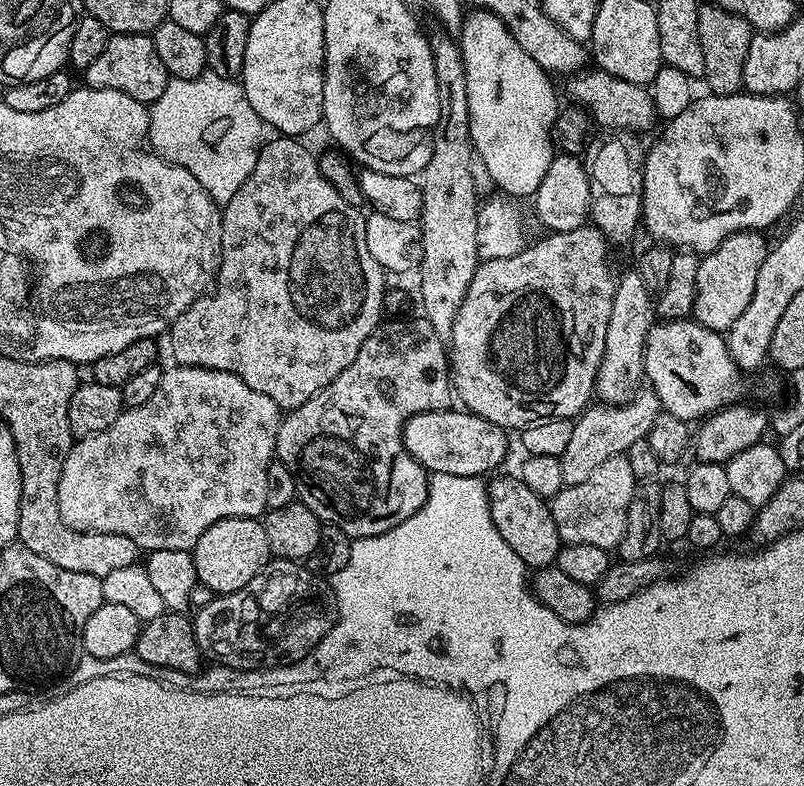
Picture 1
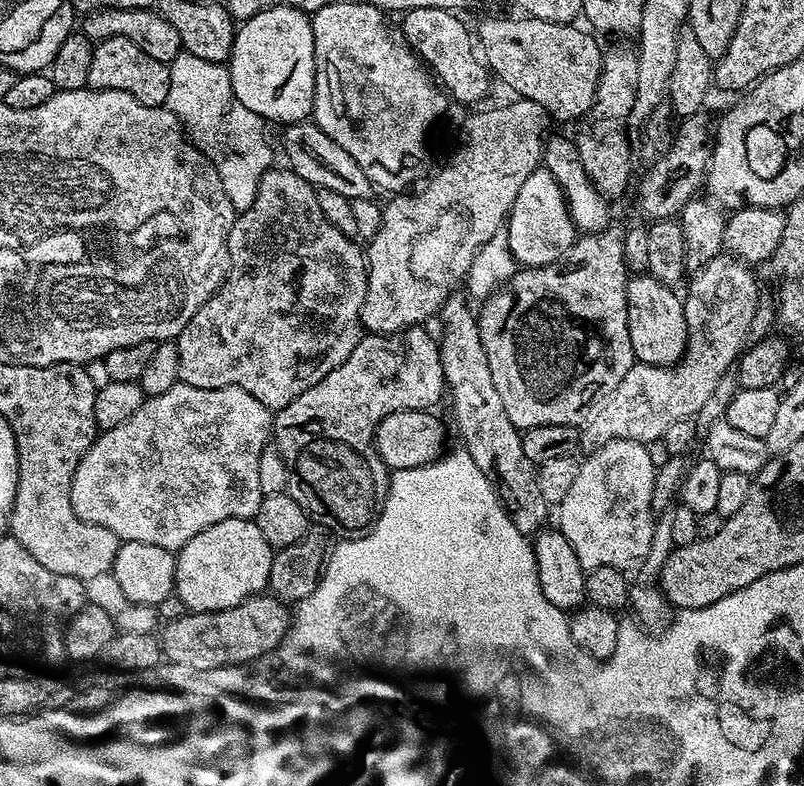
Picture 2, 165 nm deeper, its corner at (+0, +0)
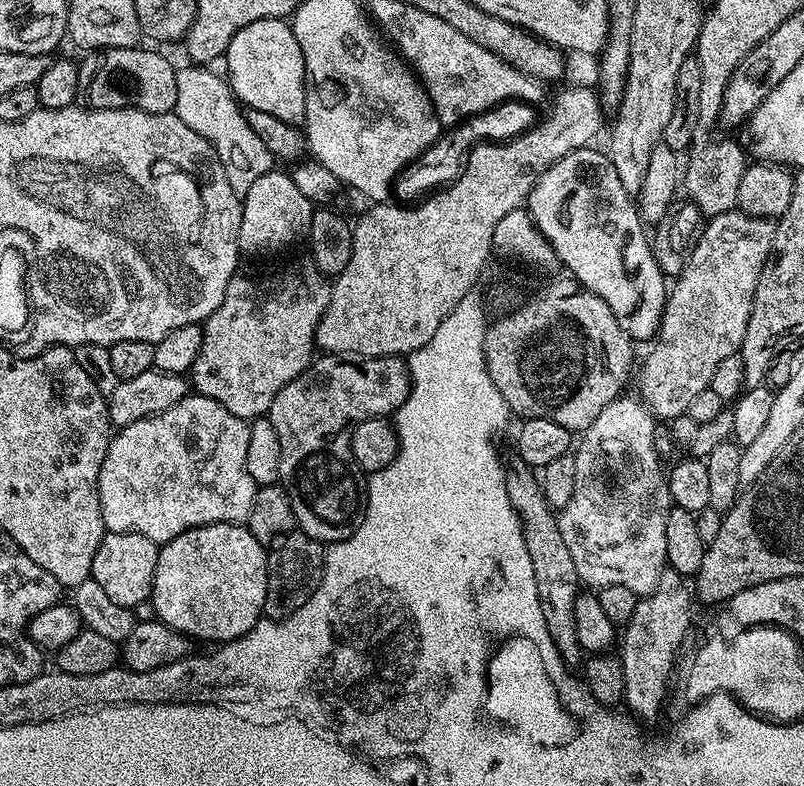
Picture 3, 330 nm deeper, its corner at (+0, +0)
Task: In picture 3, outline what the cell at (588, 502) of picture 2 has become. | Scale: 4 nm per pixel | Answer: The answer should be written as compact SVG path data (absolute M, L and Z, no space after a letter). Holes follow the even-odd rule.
M635 395L617 396L598 418L579 437L575 449L578 470L574 477L574 494L565 508L559 509L558 519L562 539L574 558L574 570L589 589L606 586L626 586L641 598L648 596L659 584L659 579L669 567L666 558L666 514L673 508L670 490L662 467L660 455L654 450L654 430L657 421L647 404Z

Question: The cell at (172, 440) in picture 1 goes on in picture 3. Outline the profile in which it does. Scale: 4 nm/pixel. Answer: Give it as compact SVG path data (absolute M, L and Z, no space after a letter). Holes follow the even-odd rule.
M189 394L182 398L182 402L170 406L170 410L162 410L150 418L142 418L130 426L119 429L113 435L110 446L106 450L106 458L102 462L100 473L96 479L105 529L110 532L146 534L146 538L150 538L159 546L178 538L178 534L182 534L186 530L201 528L204 524L239 524L247 521L250 506L254 502L254 494L258 487L254 478L250 478L250 470L246 470L246 449L250 446L248 426L249 421L230 414L230 410L226 410L226 406L222 406L222 402L214 402L214 398L206 398L199 394Z

